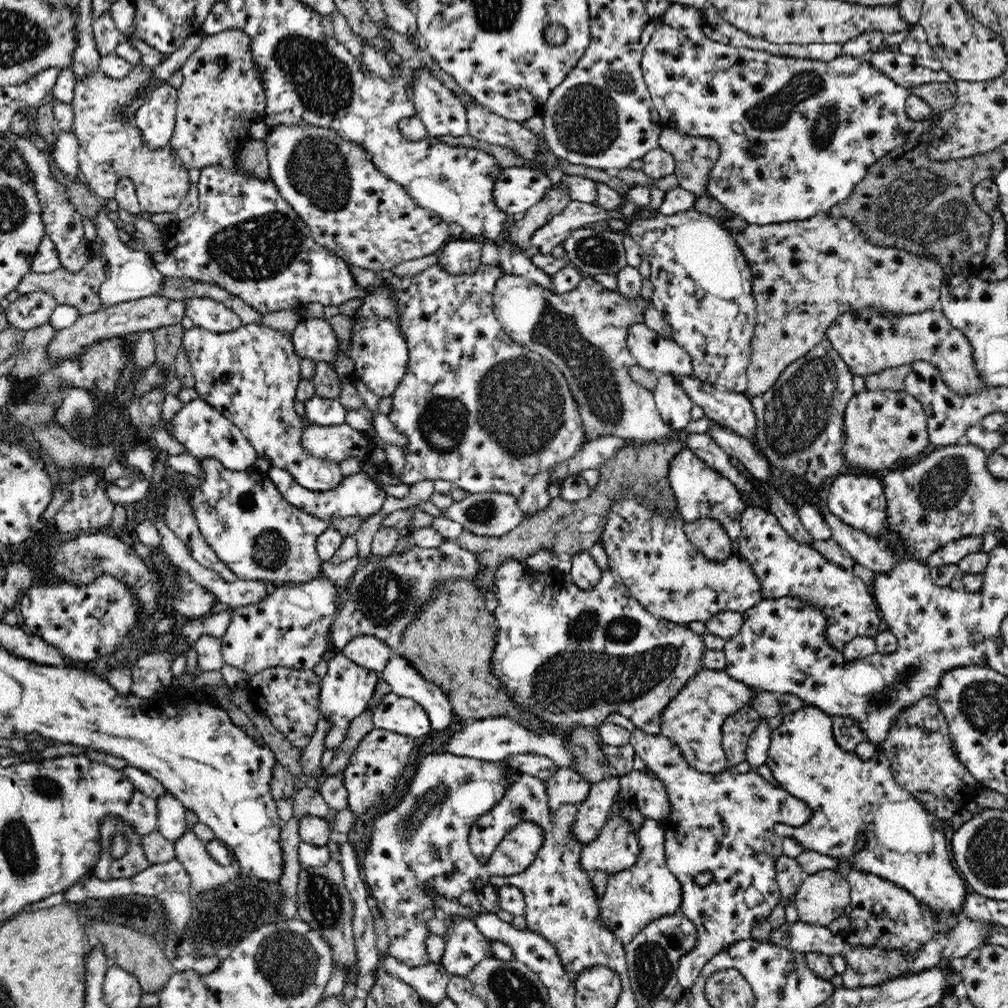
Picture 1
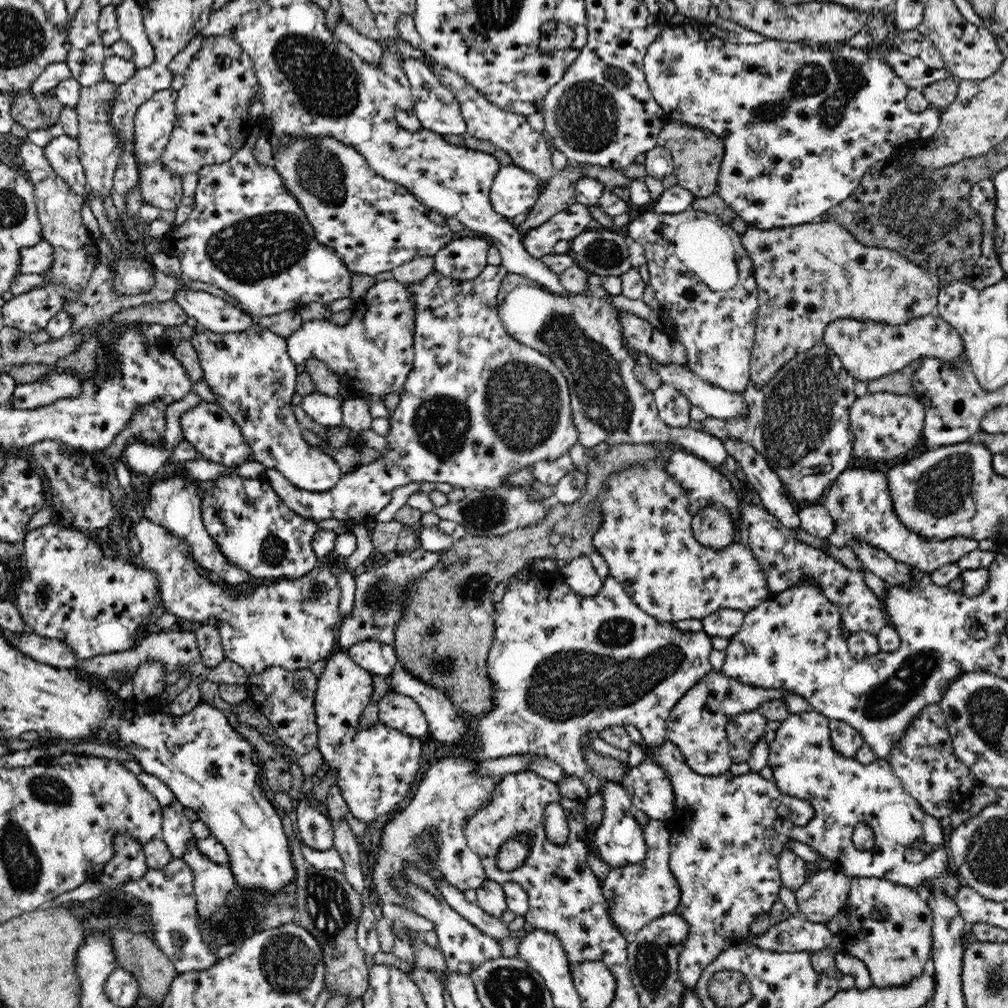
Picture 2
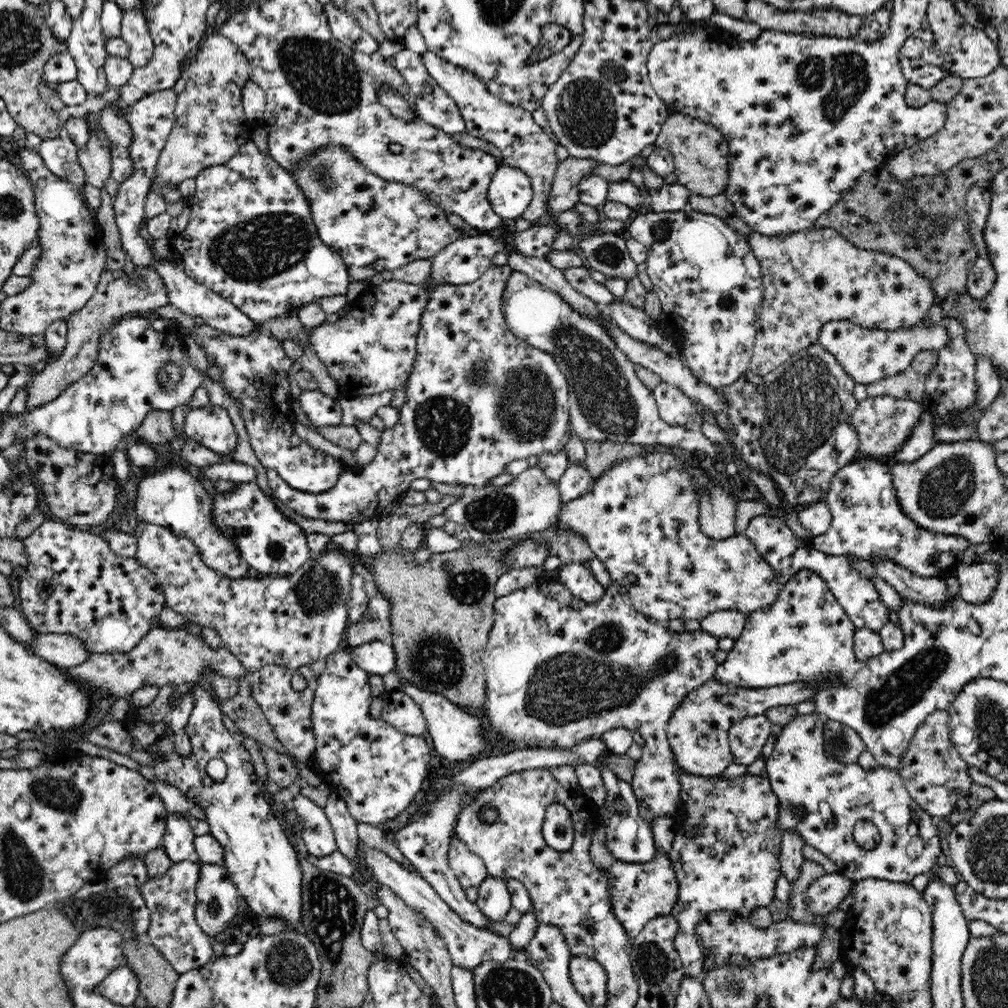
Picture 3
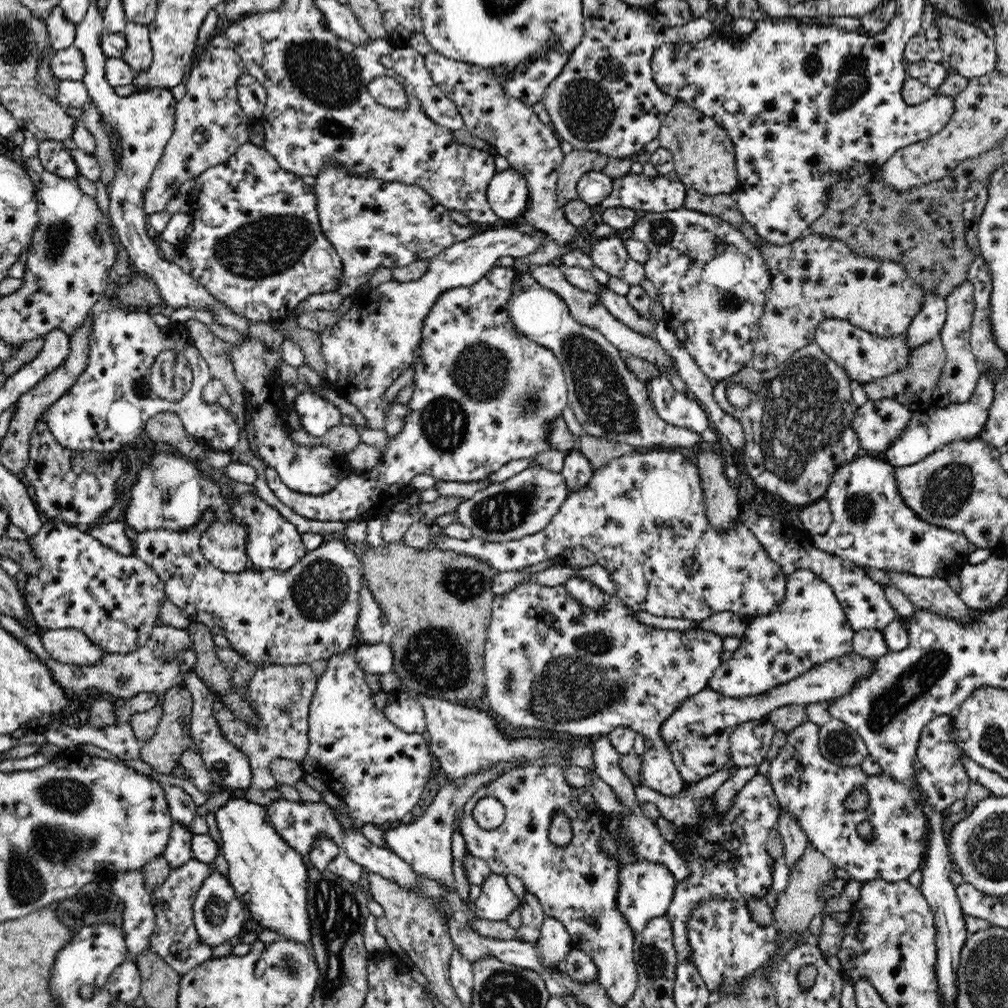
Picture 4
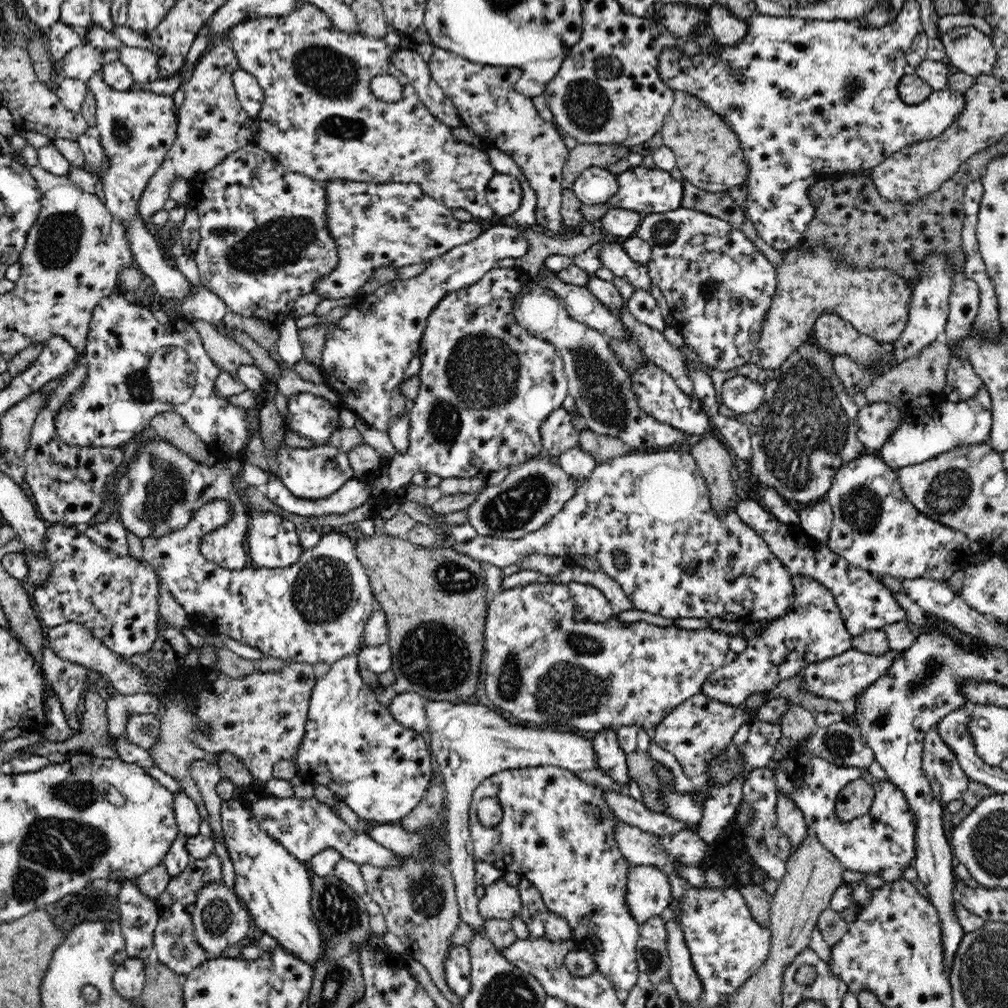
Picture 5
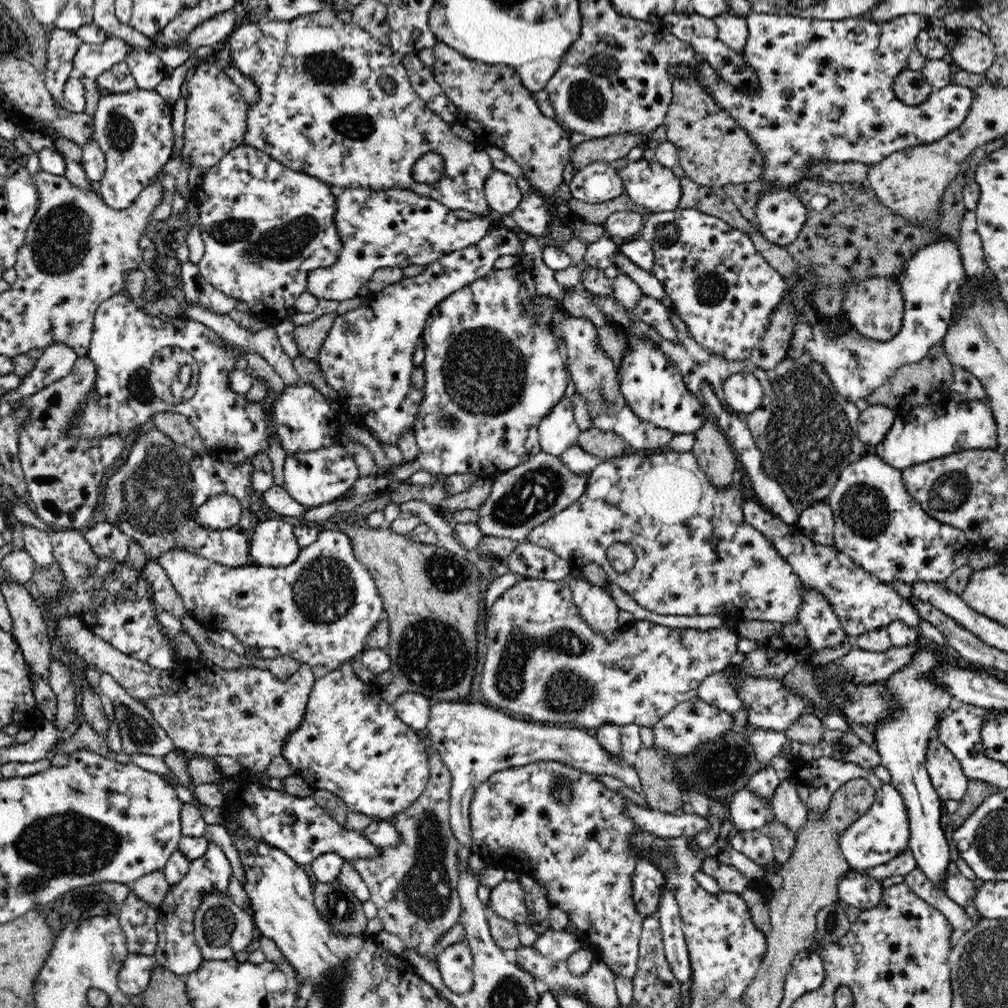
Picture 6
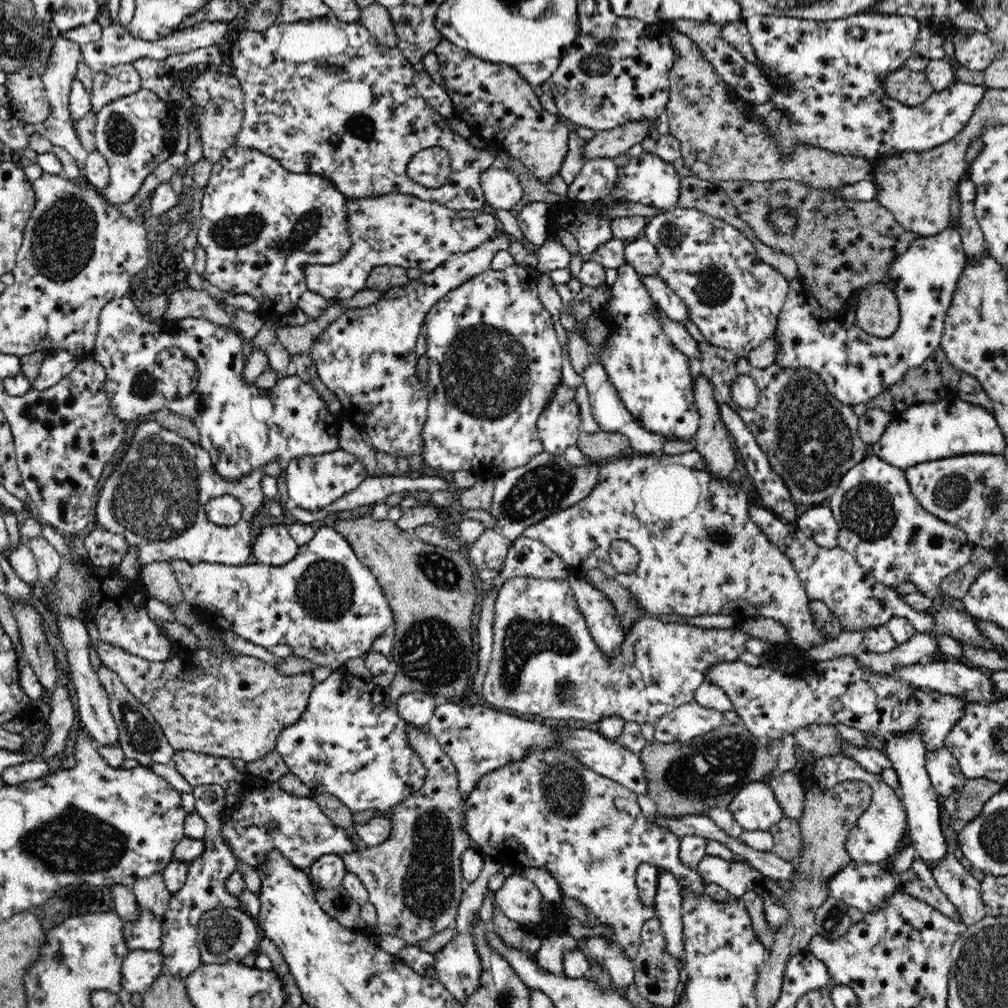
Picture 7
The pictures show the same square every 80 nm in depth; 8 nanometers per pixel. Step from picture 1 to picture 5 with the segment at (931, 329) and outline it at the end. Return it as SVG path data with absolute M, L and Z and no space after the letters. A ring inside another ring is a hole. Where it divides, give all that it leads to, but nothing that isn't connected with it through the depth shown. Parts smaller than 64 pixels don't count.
M824 314L813 324L817 344L831 352L845 352L859 364L870 364L876 358L888 358L892 343L881 343L868 335L855 333L852 323L836 314Z

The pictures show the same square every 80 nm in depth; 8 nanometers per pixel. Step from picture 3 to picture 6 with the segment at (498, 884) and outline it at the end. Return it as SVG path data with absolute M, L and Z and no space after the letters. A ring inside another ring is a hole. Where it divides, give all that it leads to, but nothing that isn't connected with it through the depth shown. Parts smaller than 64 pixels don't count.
M505 878L491 889L489 908L490 912L495 912L506 920L528 924L527 891L524 890L521 880Z

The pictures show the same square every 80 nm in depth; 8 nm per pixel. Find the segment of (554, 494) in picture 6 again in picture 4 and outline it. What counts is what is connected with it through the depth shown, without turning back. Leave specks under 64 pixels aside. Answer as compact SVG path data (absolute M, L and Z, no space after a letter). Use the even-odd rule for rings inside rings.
M532 463L502 483L491 482L484 490L479 490L472 498L460 503L455 512L460 523L468 527L474 537L504 543L521 540L524 536L544 530L569 494L561 472Z

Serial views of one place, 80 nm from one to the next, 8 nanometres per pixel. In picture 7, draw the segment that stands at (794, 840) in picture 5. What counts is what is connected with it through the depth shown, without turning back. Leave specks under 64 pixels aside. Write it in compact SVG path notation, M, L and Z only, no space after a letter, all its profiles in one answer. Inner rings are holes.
M793 770L784 771L778 775L770 776L769 787L774 792L776 801L780 803L784 816L798 820L802 816L802 808L805 804L806 788Z

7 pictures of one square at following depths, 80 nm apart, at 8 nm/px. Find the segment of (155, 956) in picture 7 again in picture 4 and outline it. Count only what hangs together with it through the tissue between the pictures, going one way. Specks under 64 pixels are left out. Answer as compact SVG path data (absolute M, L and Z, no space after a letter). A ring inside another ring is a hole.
M128 958L119 964L107 980L108 993L126 1004L133 1004L141 997L141 978L139 966Z

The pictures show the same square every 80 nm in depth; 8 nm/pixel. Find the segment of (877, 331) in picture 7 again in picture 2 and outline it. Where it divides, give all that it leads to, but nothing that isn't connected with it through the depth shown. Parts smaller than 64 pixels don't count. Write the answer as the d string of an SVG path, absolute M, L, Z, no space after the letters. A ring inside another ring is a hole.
M822 218L810 224L772 230L750 226L741 235L741 241L752 257L752 274L759 290L749 376L758 386L764 386L785 362L822 343L826 326L835 320L848 318L899 325L936 313L939 294L936 273L920 268L896 251L862 245L838 223Z

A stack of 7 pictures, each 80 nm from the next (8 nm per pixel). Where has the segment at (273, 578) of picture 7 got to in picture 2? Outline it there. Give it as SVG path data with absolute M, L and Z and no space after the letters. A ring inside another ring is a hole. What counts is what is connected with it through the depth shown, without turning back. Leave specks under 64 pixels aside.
M143 517L135 528L135 535L141 545L135 560L142 567L156 573L163 606L184 620L216 626L226 658L242 666L250 675L260 674L270 666L292 671L310 669L314 663L328 659L342 649L338 645L338 628L345 615L340 613L342 590L338 571L340 562L337 559L332 557L318 560L316 566L300 578L253 581L252 587L238 589L238 586L228 585L220 578L212 581L210 575L205 574L200 563L194 559L188 543L176 538L162 526Z

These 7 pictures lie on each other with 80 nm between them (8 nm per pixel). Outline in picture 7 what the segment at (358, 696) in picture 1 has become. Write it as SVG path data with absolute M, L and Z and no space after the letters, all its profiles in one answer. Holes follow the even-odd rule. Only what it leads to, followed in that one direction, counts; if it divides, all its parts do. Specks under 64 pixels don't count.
M345 669L334 670L323 682L314 685L308 704L298 722L280 730L275 750L282 755L290 773L312 789L314 793L330 794L353 813L363 810L390 812L404 798L420 790L426 771L420 757L406 741L406 720L397 711L397 703L379 696L378 686L365 676L357 676Z

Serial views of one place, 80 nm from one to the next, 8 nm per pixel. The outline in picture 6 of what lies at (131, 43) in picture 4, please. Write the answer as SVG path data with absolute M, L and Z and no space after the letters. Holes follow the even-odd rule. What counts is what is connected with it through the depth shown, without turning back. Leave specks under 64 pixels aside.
M136 50L126 58L126 63L139 89L157 91L157 87L170 74L160 57L151 52Z

